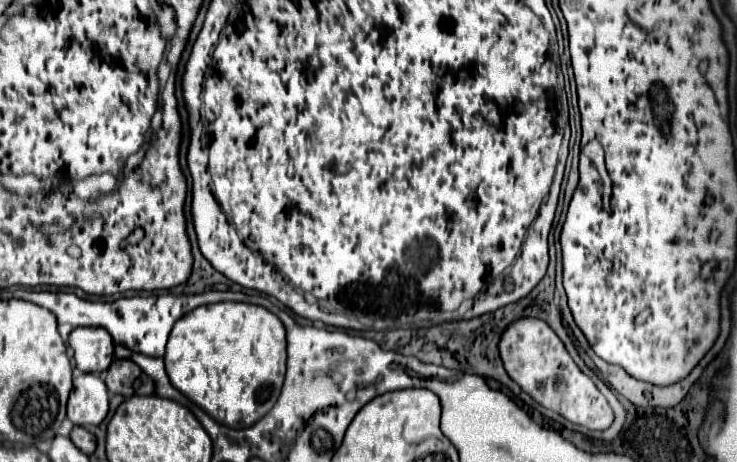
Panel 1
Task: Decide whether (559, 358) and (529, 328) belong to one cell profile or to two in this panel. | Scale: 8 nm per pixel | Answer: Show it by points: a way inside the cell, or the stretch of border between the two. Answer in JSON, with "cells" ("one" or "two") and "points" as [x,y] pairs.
{"cells":"one","points":[[543,347]]}

